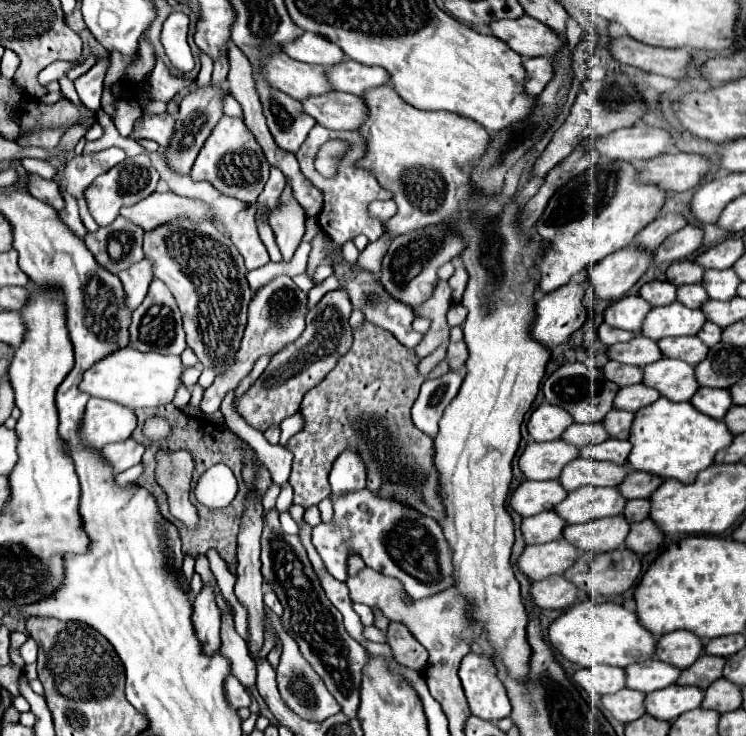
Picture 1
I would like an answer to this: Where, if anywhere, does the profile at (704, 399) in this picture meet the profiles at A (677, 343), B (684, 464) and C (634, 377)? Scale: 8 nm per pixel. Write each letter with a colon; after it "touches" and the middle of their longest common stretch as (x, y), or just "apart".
A: apart
B: touches (704, 412)
C: apart

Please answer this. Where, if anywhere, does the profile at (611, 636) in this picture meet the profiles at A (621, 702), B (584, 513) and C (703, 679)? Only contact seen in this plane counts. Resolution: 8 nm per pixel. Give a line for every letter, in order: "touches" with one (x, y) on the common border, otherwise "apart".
A: apart
B: apart
C: apart

